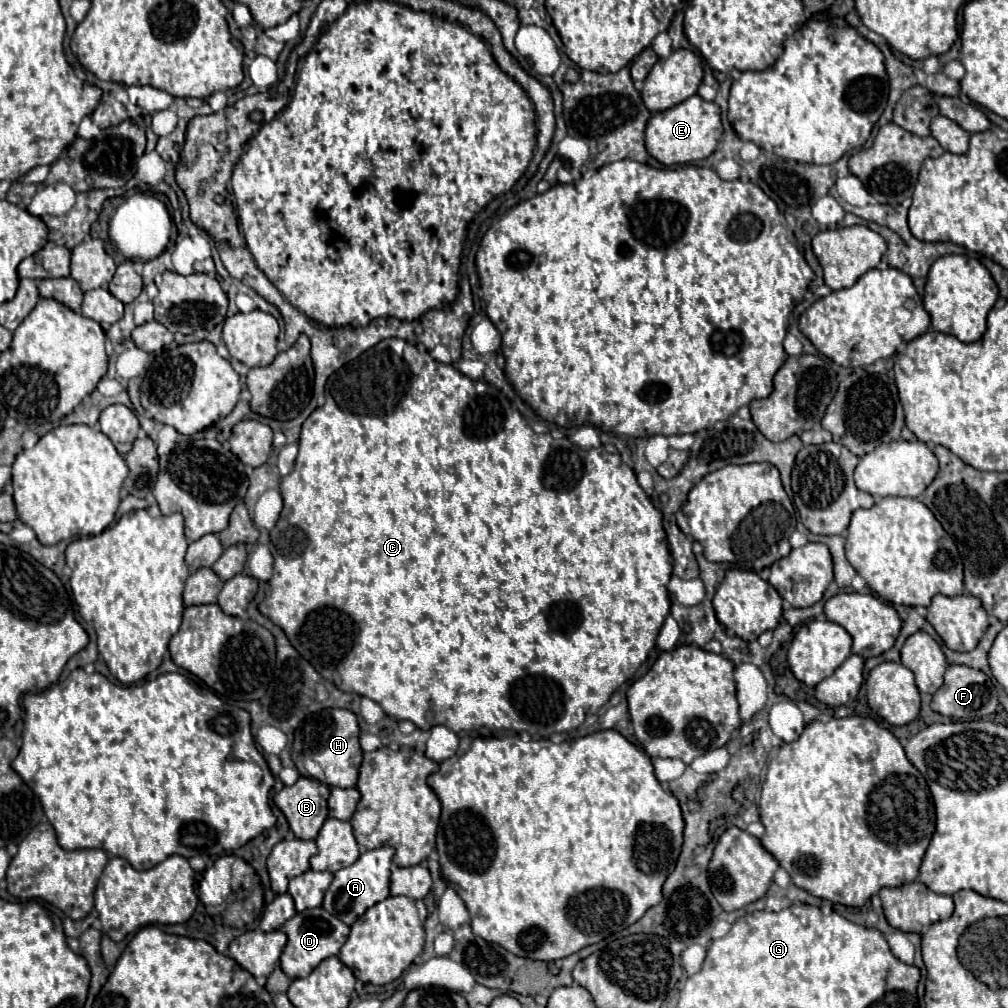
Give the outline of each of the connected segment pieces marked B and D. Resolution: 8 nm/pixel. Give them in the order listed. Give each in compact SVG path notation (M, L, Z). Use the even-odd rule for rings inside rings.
M299 778L293 786L285 786L281 792L275 794L273 802L277 808L285 814L289 828L293 830L295 838L301 840L315 840L323 822L327 820L327 796L329 796L329 786L315 780L315 778Z
M321 906L297 912L291 920L287 920L287 924L281 930L287 934L287 946L281 954L281 960L279 960L281 964L279 966L291 980L309 976L321 960L325 960L329 956L337 956L341 946L345 944L345 940L349 936L349 926L343 924L339 918L331 916Z

